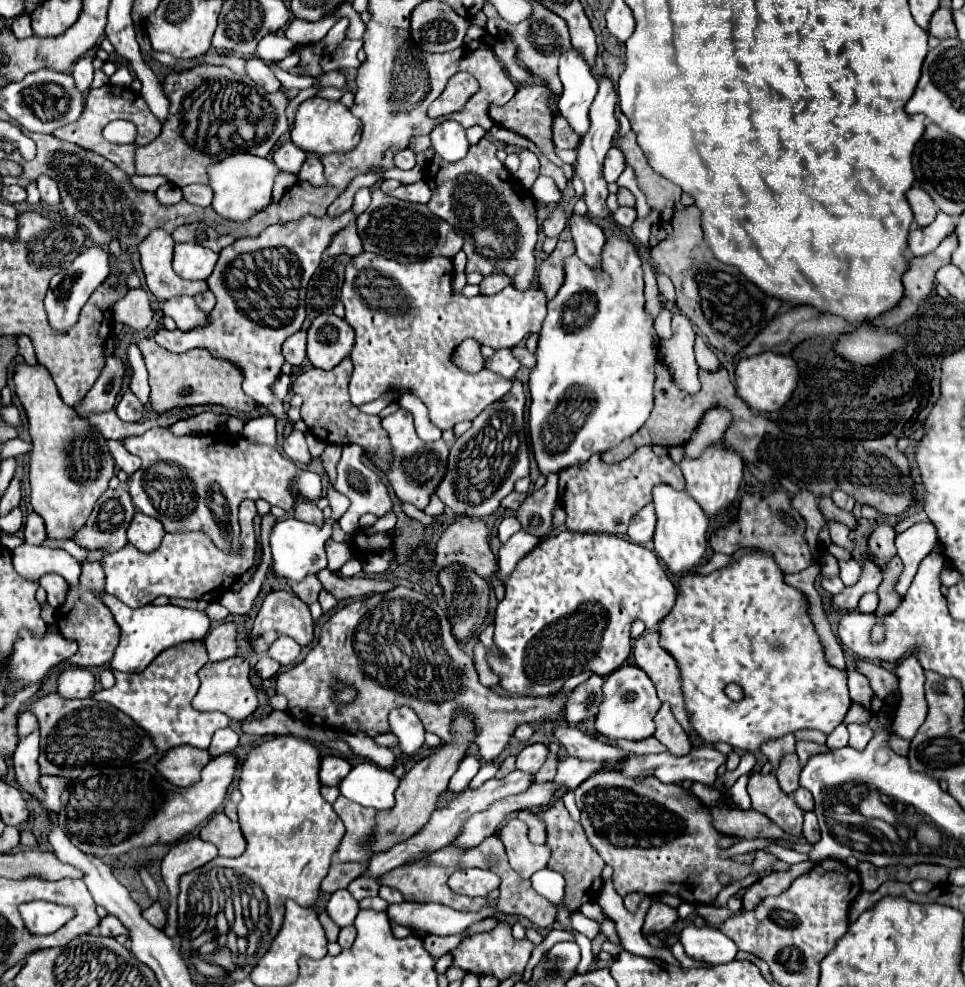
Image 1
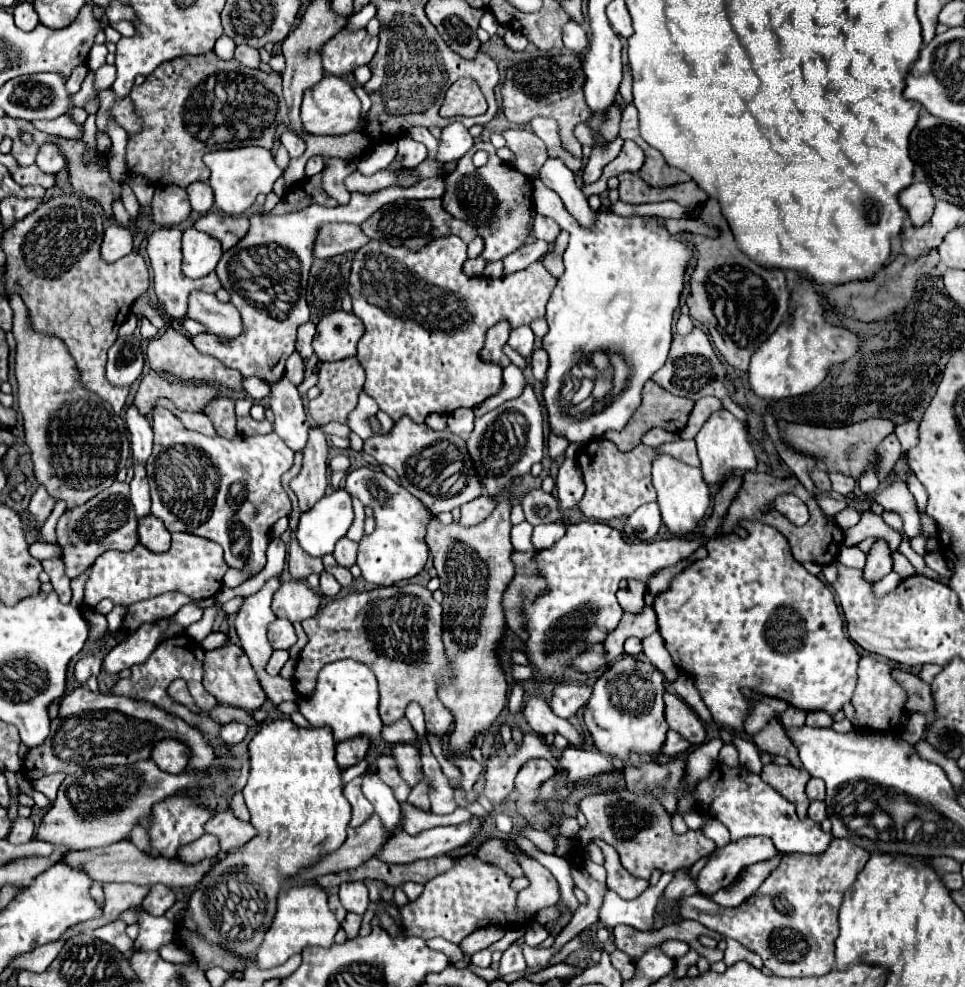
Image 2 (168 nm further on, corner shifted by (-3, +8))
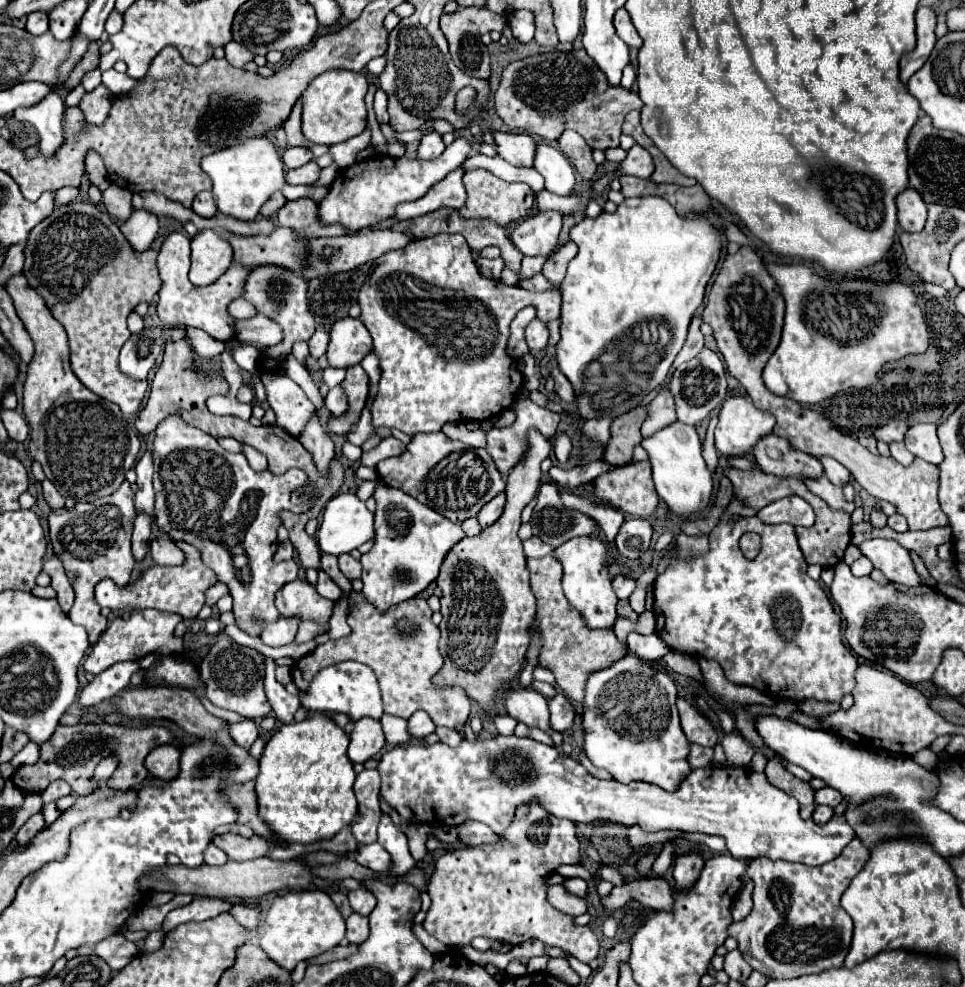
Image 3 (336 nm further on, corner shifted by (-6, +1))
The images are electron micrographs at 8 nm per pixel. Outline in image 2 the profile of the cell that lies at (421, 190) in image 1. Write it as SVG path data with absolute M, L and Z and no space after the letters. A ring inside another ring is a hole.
M434 176L420 180L416 186L408 190L400 190L398 186L390 190L380 190L378 194L352 194L350 204L324 208L318 204L310 204L304 210L290 212L284 216L268 216L268 214L254 214L250 216L250 232L246 238L232 250L224 252L216 272L218 278L232 284L226 288L232 296L234 306L240 310L242 320L246 322L246 334L230 340L230 344L220 344L216 336L198 334L192 338L192 344L210 356L222 360L228 368L238 370L244 378L256 376L268 384L278 382L284 376L284 362L296 350L296 330L300 324L310 320L310 308L306 304L306 284L308 284L308 270L312 266L312 248L314 248L314 234L318 226L326 222L350 222L362 224L380 208L394 204L398 200L426 200L426 198L442 198L444 196L444 176Z

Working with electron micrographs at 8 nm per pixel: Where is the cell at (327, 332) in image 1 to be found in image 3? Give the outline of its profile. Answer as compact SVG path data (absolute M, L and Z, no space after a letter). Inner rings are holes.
M339 319L329 331L329 347L327 347L327 361L331 367L347 369L357 365L373 347L371 335L365 329L361 319Z

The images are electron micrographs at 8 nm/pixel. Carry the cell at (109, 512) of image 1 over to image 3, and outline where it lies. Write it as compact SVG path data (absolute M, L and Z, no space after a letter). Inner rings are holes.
M127 481L109 497L101 497L93 503L77 503L71 511L61 509L49 515L49 541L53 551L63 561L65 573L75 589L75 605L69 611L69 617L87 629L91 643L95 643L107 627L107 619L101 615L101 607L93 599L93 587L105 577L113 579L117 585L129 583L135 565L131 553L135 515L137 511L133 509L133 491Z

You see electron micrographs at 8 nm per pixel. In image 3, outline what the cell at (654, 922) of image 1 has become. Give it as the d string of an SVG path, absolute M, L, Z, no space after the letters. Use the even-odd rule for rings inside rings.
M695 853L679 855L677 863L673 867L673 877L675 877L675 885L673 887L677 891L691 889L697 883L701 869L703 869L703 859L699 855L695 855Z

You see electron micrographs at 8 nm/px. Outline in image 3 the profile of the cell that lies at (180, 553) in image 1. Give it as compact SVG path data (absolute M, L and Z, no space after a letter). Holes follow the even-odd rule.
M177 541L177 547L185 553L185 563L179 567L161 567L161 565L153 565L145 571L141 571L137 581L131 581L125 587L117 587L113 585L113 581L109 579L101 579L95 585L95 601L101 607L109 607L111 611L119 611L125 607L131 609L159 609L159 611L171 611L171 613L179 613L183 619L195 619L197 613L201 611L201 607L205 605L205 589L209 589L211 585L217 583L217 575L213 573L213 569L209 569L203 561L201 561L201 551L195 549L189 543Z

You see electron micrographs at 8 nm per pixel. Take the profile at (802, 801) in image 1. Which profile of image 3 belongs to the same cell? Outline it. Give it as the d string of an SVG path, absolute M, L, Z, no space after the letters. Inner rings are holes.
M823 787L823 789L815 791L815 801L817 801L817 805L837 807L841 803L841 795L835 789L831 789L831 787Z

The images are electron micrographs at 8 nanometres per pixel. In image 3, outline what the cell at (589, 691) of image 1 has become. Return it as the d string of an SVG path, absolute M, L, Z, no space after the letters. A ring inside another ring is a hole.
M555 695L553 699L549 699L549 711L551 711L551 729L553 731L567 731L571 729L573 721L575 721L575 707L571 705L571 701L565 695Z

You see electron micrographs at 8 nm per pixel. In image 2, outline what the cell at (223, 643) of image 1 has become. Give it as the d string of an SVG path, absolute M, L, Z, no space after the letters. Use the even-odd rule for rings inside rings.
M212 632L212 634L208 634L208 636L200 642L200 646L202 646L204 650L214 650L214 648L218 648L218 646L222 646L222 644L226 644L226 634L222 634L222 632Z

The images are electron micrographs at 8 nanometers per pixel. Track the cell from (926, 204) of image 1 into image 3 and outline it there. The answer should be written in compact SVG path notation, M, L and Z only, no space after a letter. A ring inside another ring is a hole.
M907 187L903 193L897 195L897 209L899 209L899 225L903 231L921 231L927 221L927 203L921 199L917 189Z

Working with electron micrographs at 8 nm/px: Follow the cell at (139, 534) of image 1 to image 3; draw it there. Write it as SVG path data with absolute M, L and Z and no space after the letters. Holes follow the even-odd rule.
M159 535L149 543L149 553L157 565L181 565L183 553L167 535Z

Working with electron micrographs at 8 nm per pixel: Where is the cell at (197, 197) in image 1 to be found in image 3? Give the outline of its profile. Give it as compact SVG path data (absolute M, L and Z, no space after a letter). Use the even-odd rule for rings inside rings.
M201 191L195 201L193 201L193 207L191 207L197 215L201 217L213 217L217 213L217 205L215 205L215 199L213 199L213 193L211 191Z

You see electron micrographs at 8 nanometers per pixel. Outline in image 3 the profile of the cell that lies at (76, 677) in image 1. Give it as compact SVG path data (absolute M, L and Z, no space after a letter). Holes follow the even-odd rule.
M143 609L143 611L133 611L127 621L121 617L115 617L113 623L107 627L107 631L101 633L97 645L91 649L87 661L83 663L87 673L99 675L107 667L119 663L119 661L139 661L141 657L161 651L163 655L177 655L183 651L183 639L173 637L173 629L177 623L183 619L177 613L163 613L157 609Z

